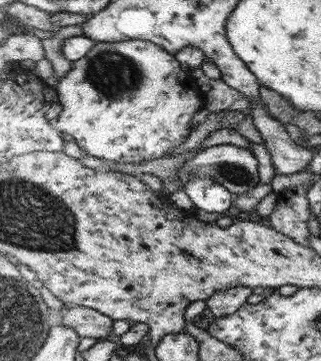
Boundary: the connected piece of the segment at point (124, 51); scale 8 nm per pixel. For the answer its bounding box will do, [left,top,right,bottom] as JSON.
[54,40,207,164]

